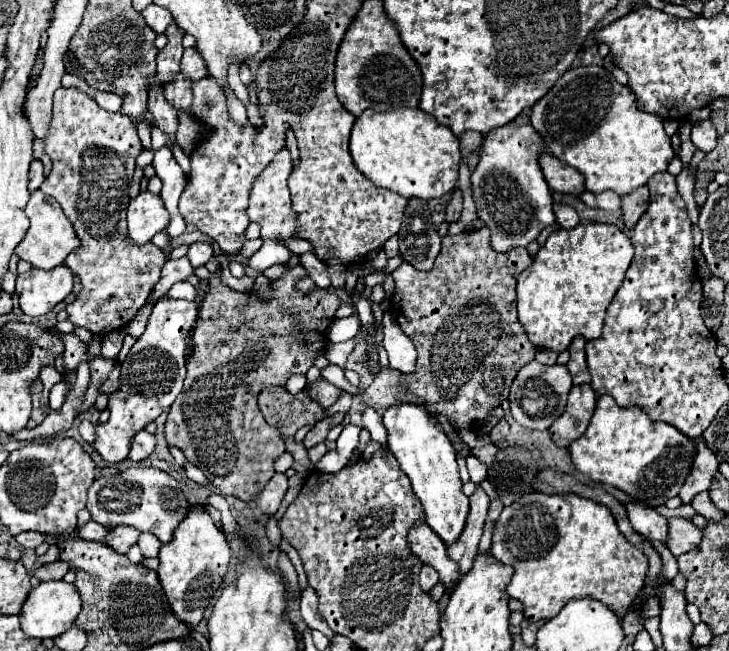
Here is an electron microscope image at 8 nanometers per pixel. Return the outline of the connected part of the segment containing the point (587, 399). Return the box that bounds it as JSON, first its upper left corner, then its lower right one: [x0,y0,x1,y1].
[548,385,596,447]

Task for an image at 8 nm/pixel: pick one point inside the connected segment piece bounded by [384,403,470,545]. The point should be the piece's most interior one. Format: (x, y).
(425, 454)

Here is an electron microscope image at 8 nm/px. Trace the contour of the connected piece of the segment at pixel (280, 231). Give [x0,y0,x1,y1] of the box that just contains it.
[248,147,298,241]

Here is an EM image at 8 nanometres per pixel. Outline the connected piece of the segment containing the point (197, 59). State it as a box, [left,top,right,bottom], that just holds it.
[180,49,206,81]

